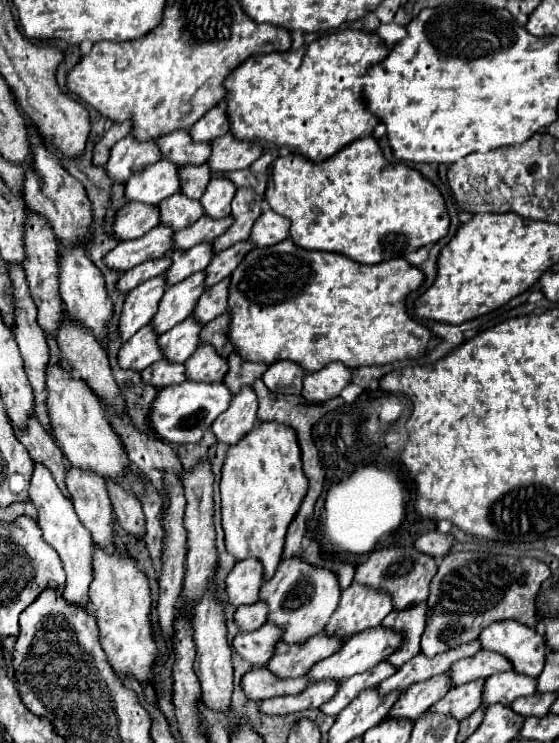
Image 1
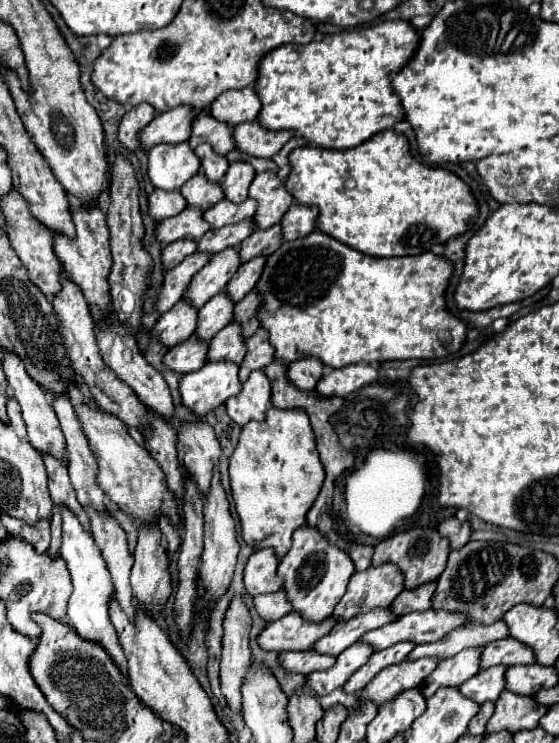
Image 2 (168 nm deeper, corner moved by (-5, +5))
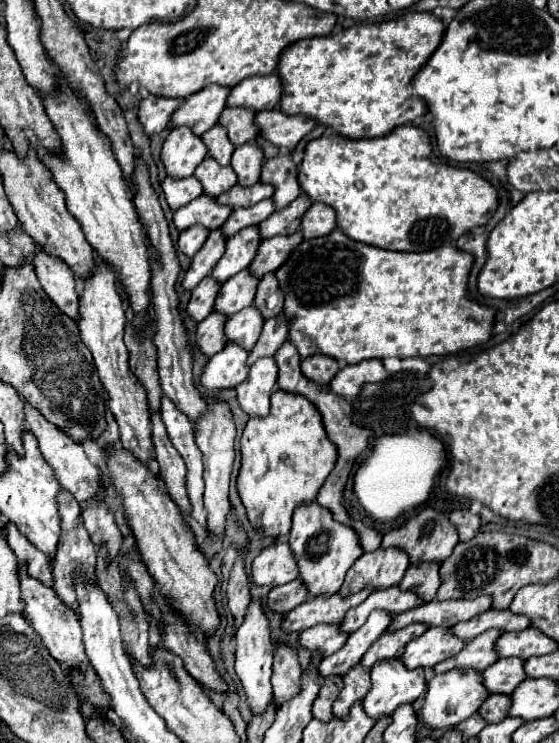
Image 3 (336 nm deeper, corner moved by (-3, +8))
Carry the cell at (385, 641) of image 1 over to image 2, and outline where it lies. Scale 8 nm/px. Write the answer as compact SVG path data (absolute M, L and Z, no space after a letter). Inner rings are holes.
M431 608L425 612L401 616L381 628L375 628L369 634L363 634L361 642L369 644L373 652L381 652L405 640L415 644L441 640L445 634L449 634L457 626L461 626L461 614L451 614L445 610L437 612Z

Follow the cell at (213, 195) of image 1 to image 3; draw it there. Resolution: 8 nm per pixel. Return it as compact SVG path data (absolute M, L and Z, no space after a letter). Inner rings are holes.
M257 143L239 145L231 159L231 167L239 177L239 185L255 185L259 181L263 161L263 149Z

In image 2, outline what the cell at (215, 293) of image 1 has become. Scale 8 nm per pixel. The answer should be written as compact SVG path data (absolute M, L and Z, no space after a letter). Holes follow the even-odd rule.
M253 258L245 264L239 266L239 270L235 272L235 276L229 280L225 294L233 300L239 302L247 292L253 290L255 282L257 282L257 274L261 274L261 266L265 264L265 258Z

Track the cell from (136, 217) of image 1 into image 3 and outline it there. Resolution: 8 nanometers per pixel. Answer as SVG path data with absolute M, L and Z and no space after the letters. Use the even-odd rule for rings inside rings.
M195 175L183 177L183 179L165 177L161 187L163 187L165 199L173 211L181 209L183 205L187 205L189 201L193 201L195 197L199 197L203 193L203 185L199 183L199 179Z

